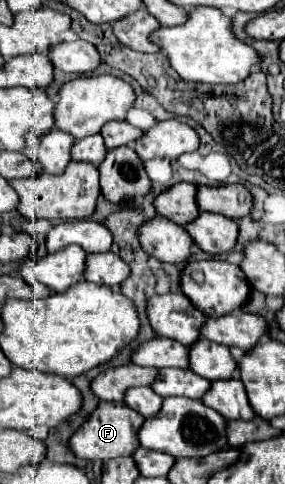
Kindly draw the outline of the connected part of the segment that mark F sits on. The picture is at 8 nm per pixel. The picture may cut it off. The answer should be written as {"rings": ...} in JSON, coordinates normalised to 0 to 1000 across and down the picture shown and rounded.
{"rings":[[[351,829],[344,845],[323,853],[323,862],[260,895],[246,907],[246,924],[267,944],[281,948],[316,948],[316,952],[379,952],[400,944],[435,944],[463,940],[470,928],[484,928],[484,886],[498,882],[505,862],[456,845],[435,833],[379,833]]]}

